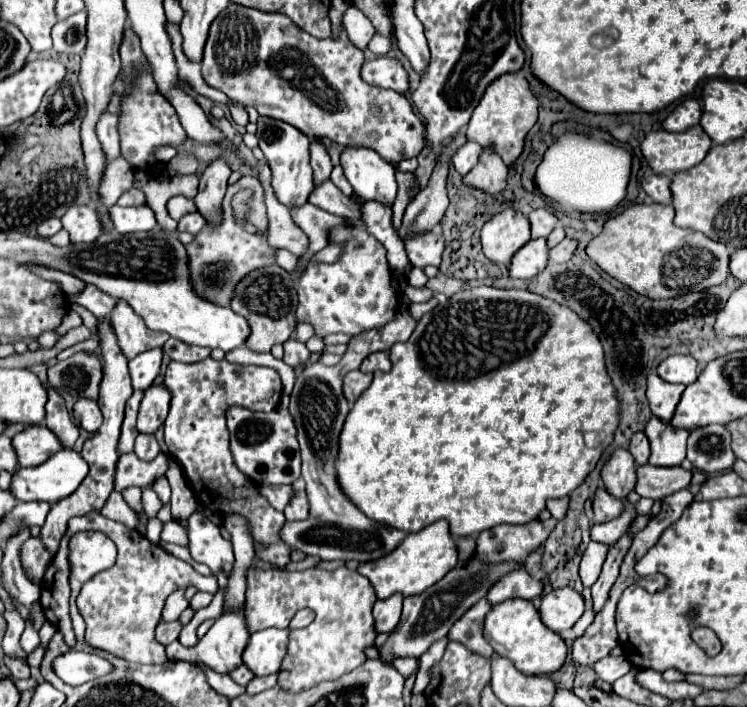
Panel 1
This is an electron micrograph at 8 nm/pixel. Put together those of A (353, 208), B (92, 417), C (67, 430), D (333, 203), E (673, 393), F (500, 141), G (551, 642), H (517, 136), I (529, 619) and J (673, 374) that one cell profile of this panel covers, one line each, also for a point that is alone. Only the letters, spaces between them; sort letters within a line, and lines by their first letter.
A D
B
C
E
F H
G I
J

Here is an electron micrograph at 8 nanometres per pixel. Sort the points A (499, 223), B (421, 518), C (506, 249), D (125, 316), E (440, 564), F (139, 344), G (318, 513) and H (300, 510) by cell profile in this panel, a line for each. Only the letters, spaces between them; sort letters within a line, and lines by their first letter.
A C
B
D F
E
G
H

